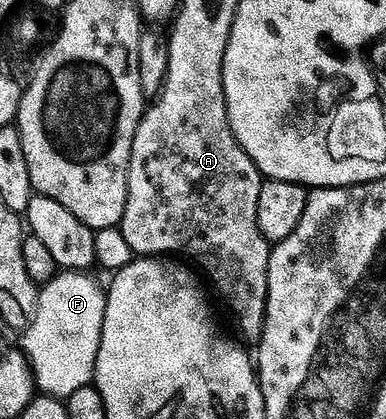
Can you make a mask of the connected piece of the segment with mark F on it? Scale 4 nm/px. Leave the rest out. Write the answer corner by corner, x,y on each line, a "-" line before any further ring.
61,271
57,273
55,277
48,283
45,283
41,290
37,293
36,310
32,315
32,321
29,322
28,329
23,331
22,343
20,343
21,349
30,361
32,372
34,373
35,385
37,389
47,396
53,396
53,398
68,400
76,391
89,387
96,375
96,364
98,358
98,352
101,348
101,336
104,331
105,322
105,310
108,307
107,291
100,286
93,278
93,275
86,273
85,271

